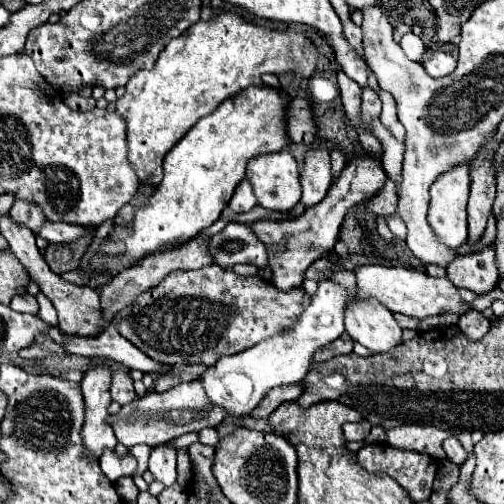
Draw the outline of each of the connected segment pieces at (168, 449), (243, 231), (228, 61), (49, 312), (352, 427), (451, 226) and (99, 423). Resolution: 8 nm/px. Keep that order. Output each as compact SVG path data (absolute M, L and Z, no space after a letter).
M163 443L153 447L151 457L149 457L149 471L155 475L157 481L161 481L165 487L171 487L177 479L175 471L175 459L177 459L177 449L173 443Z
M229 223L221 233L209 237L209 253L219 267L235 267L237 263L267 265L265 245L243 223Z
M221 11L211 17L207 23L197 21L185 35L171 39L169 45L161 51L155 67L151 71L137 71L125 85L125 95L117 99L115 111L125 119L127 125L127 145L129 145L129 163L137 171L141 183L157 187L163 179L163 157L169 149L205 115L213 113L217 105L239 91L261 85L263 73L295 73L299 77L311 77L315 73L317 49L315 45L297 31L271 31L267 27L257 27L245 23L239 15L231 11Z
M39 292L36 295L37 301L39 301L39 311L37 311L37 317L43 319L45 323L51 323L51 325L57 325L57 311L53 309L51 301Z
M367 421L359 423L345 423L345 439L347 441L363 441L371 431L371 425Z
M469 165L453 167L453 171L445 171L445 175L439 175L435 183L431 185L431 201L429 201L429 225L433 227L433 233L441 243L455 249L467 241L467 199L469 199Z
M99 363L97 367L93 367L93 371L87 371L81 381L81 389L87 405L87 415L81 435L87 451L95 457L99 457L105 447L115 449L117 445L113 429L107 423L109 417L107 407L111 403L111 395L109 395L111 375L113 375L111 367L107 363Z

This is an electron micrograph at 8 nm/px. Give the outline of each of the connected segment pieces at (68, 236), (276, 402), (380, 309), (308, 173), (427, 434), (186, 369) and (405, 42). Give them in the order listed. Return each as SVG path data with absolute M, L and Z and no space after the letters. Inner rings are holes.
M45 221L39 231L39 237L47 239L49 243L75 243L77 239L81 239L81 235L85 235L85 227L53 221Z
M293 383L293 385L275 387L273 391L267 393L267 397L259 403L259 407L253 409L251 417L253 417L253 419L267 419L281 403L285 403L285 401L295 401L301 393L303 393L303 383Z
M373 297L359 299L357 303L349 303L349 307L345 309L345 331L349 333L349 337L353 341L361 343L363 347L367 347L375 353L387 353L387 351L395 349L397 345L401 345L399 323L393 319L393 313L389 309L385 309L385 305L377 303L377 299L373 299Z
M311 149L305 153L303 167L301 167L301 185L303 197L301 203L305 207L317 205L331 187L331 157L325 149Z
M401 425L387 431L387 443L399 449L411 449L425 455L431 455L433 459L447 459L441 443L449 437L449 433L429 427L429 425Z
M197 363L197 365L173 365L165 375L161 375L157 381L155 381L155 391L167 391L179 383L185 383L185 381L193 381L197 379L207 367L203 363Z
M405 33L405 35L401 37L399 45L401 45L401 49L405 51L405 55L407 55L411 61L419 61L421 55L425 53L425 49L427 49L425 43L423 43L417 35L413 35L413 33Z

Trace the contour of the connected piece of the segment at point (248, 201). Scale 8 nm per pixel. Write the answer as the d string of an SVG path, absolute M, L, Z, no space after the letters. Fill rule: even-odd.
M241 181L229 201L229 209L237 213L245 213L245 211L251 211L255 205L257 205L257 199L253 195L251 185L247 181Z

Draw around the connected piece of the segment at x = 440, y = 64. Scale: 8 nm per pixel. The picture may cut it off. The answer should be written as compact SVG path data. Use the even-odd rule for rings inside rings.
M437 51L429 61L423 63L423 67L431 77L445 77L445 75L451 75L455 71L457 61L449 53Z

